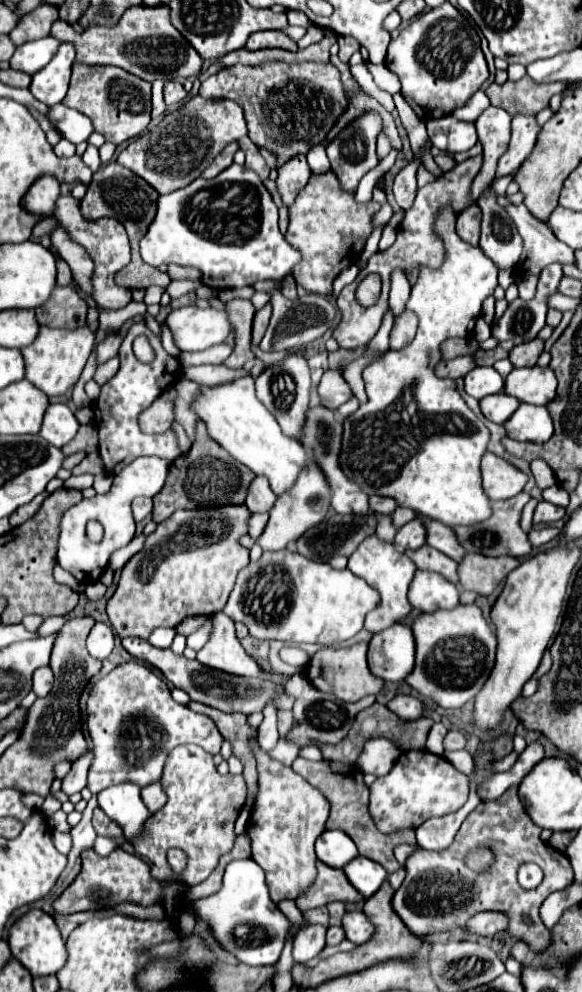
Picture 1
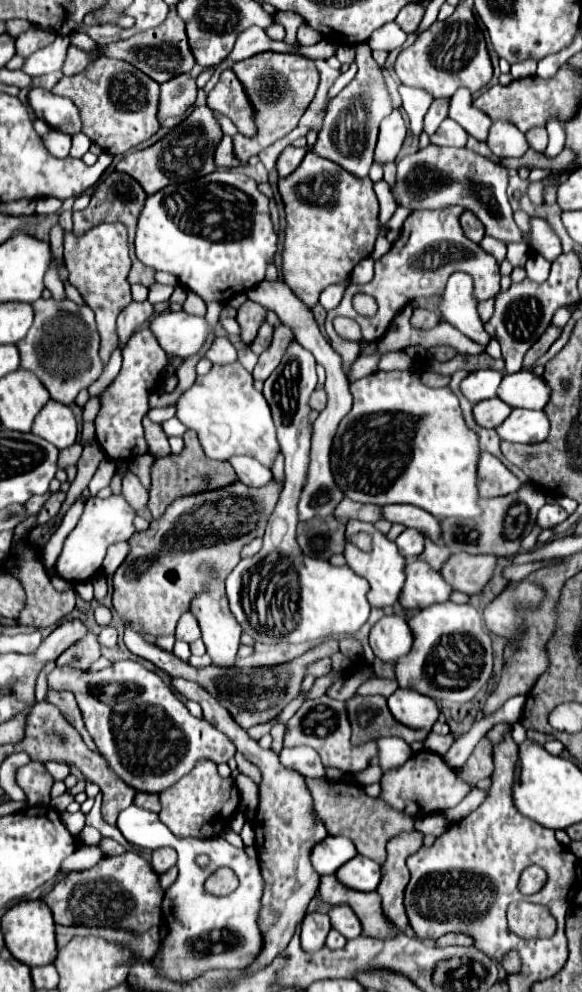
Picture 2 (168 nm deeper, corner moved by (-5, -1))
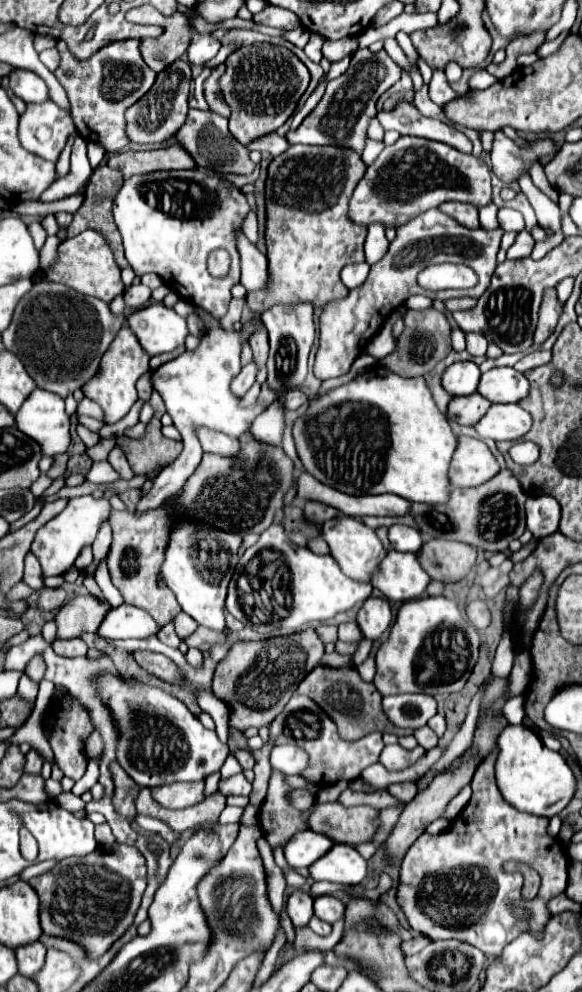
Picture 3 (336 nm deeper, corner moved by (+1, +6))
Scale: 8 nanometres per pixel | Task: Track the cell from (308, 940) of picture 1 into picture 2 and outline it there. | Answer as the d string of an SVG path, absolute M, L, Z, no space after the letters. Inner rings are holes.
M307 914L301 922L301 946L305 952L319 952L331 930L327 914Z

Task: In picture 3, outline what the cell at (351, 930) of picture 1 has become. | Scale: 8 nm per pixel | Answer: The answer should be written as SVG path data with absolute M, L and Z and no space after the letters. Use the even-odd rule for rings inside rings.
M321 895L321 897L315 899L313 909L315 909L315 915L317 915L321 921L335 923L335 921L343 915L345 905L343 905L337 897L333 897L333 895Z

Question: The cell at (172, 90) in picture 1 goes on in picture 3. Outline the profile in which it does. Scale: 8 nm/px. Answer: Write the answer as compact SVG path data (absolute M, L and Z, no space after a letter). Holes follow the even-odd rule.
M177 59L165 71L161 71L157 75L155 85L147 91L147 95L141 97L133 107L129 107L129 111L125 111L127 139L133 143L163 143L173 139L187 119L189 81L191 81L191 67L183 59Z

